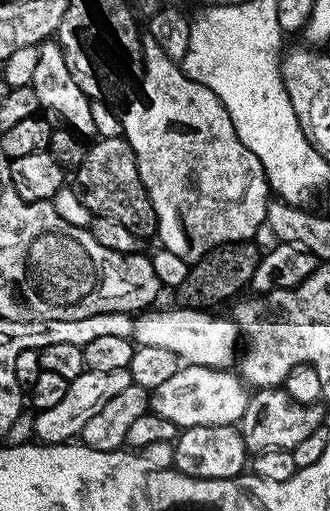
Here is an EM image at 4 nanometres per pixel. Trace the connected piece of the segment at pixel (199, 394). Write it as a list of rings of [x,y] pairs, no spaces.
[[[189,364],[177,367],[176,372],[170,374],[166,382],[162,382],[162,386],[151,389],[150,408],[162,418],[170,418],[170,422],[174,422],[180,430],[194,426],[226,426],[227,424],[236,426],[239,425],[242,414],[246,410],[249,395],[249,389],[244,381],[233,371]]]

